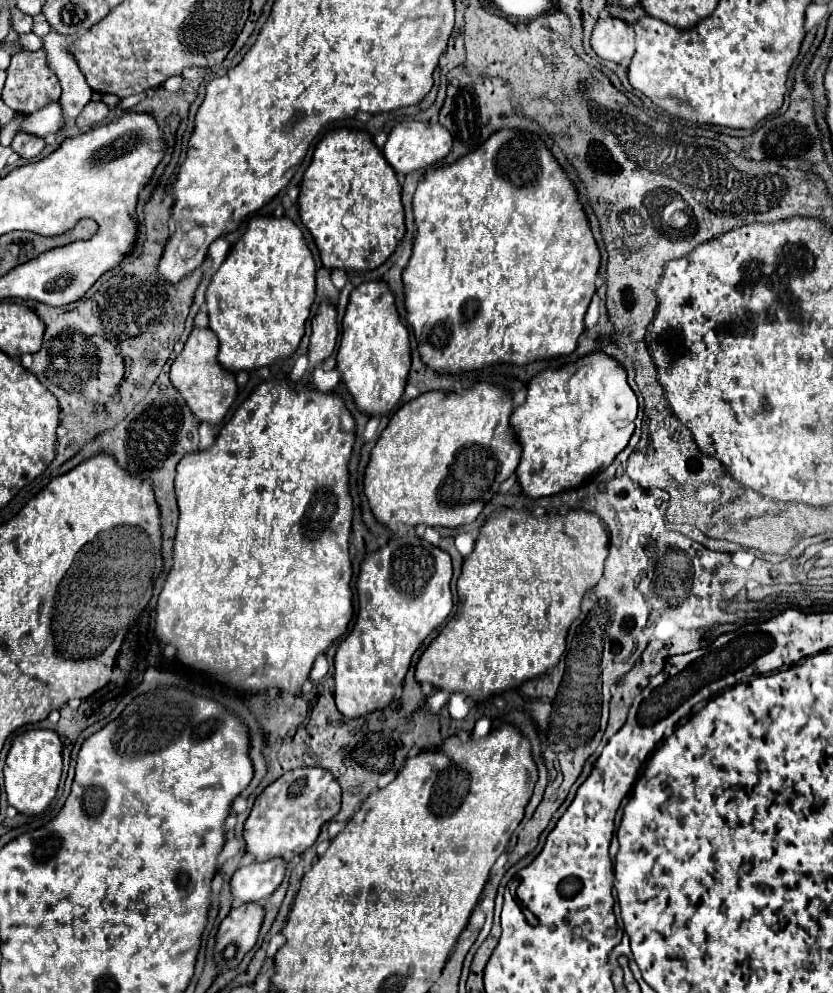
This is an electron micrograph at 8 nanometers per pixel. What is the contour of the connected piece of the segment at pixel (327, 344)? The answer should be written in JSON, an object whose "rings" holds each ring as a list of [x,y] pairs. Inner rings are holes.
{"rings":[[[324,300],[312,320],[312,336],[308,344],[308,372],[312,372],[320,362],[324,362],[332,354],[336,346],[336,336],[336,310],[328,300]]]}

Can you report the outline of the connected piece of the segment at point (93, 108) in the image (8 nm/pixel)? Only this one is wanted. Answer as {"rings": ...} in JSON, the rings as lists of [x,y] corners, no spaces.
{"rings":[[[88,102],[84,106],[84,110],[80,112],[80,116],[76,118],[76,126],[78,128],[90,128],[102,120],[106,120],[108,116],[108,106],[104,102]]]}

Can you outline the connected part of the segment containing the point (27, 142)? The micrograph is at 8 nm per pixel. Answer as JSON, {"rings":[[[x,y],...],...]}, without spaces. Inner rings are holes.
{"rings":[[[18,132],[18,134],[14,136],[10,148],[12,148],[16,154],[20,154],[22,158],[30,160],[30,158],[34,158],[34,156],[38,156],[38,154],[42,152],[42,148],[44,148],[44,140],[36,138],[36,136],[32,136],[32,134]]]}

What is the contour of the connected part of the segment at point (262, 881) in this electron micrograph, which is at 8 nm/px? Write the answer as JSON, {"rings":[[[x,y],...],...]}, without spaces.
{"rings":[[[274,858],[264,864],[252,862],[238,868],[230,878],[230,892],[234,902],[264,902],[284,878],[284,860]]]}

